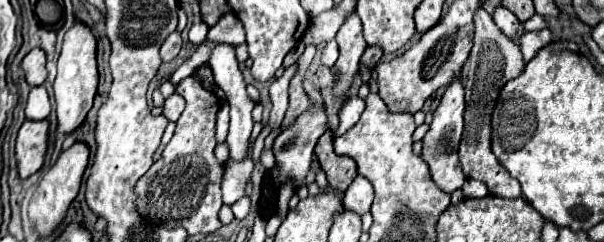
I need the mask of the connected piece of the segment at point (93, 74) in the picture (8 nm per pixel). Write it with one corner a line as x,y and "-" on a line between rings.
76,22
64,36
62,50
56,62
58,74
54,80
54,98
56,98
56,116
58,116
58,134
74,132
86,118
92,108
92,100
98,88
98,68
96,68
96,38
88,26

